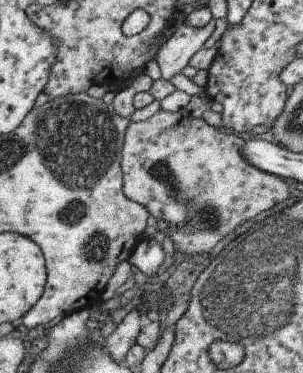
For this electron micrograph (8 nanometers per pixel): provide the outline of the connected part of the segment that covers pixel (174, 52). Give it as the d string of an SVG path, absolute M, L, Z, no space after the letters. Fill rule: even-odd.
M214 20L202 28L187 27L178 22L174 32L162 44L154 60L160 69L160 79L169 81L188 64L214 30Z

